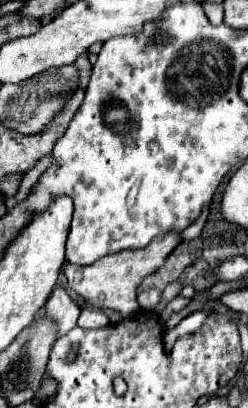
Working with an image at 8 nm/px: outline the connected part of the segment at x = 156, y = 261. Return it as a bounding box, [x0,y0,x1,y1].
[62,233,180,317]

